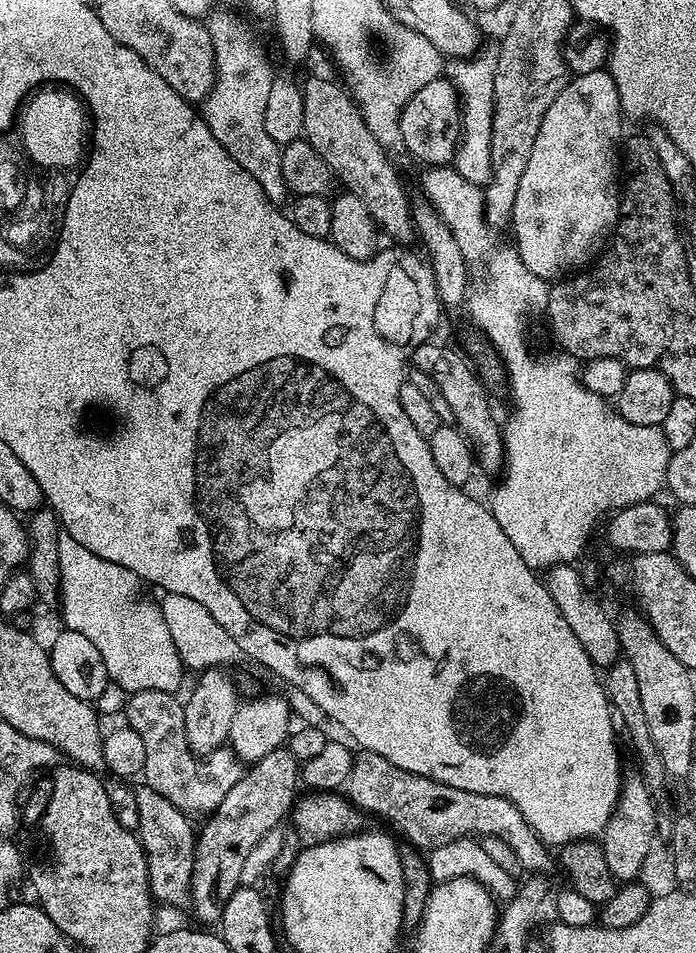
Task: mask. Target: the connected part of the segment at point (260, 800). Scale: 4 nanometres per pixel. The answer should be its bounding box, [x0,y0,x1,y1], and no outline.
[190,746,301,925]

